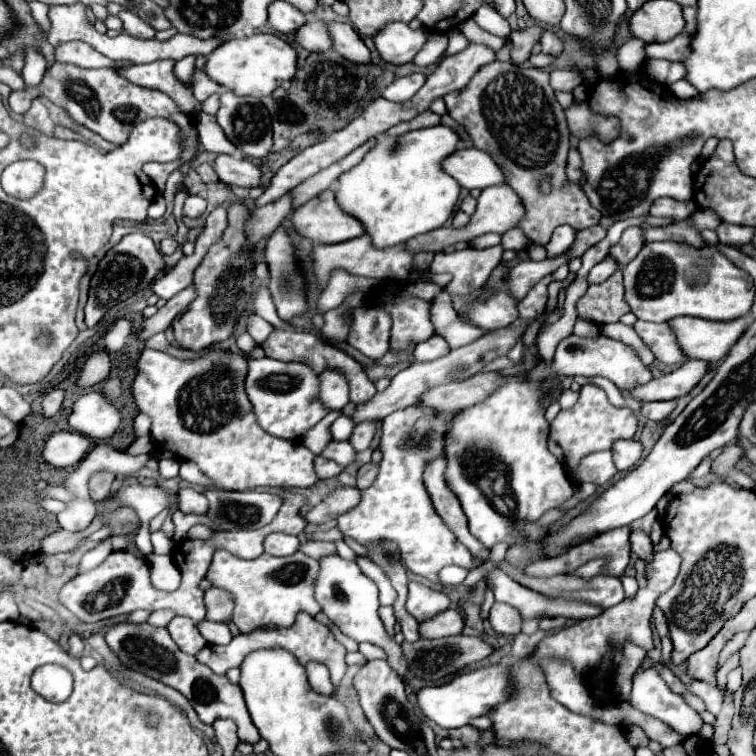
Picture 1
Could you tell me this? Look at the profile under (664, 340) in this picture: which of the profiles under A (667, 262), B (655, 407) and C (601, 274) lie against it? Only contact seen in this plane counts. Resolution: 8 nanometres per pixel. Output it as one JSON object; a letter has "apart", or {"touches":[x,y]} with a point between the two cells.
{"A":{"touches":[652,321]},"B":"apart","C":"apart"}

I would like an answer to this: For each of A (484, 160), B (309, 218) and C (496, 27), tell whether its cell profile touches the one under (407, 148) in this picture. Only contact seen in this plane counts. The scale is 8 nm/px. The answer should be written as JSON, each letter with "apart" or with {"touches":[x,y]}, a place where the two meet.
{"A":{"touches":[447,172]},"B":{"touches":[348,212]},"C":"apart"}

